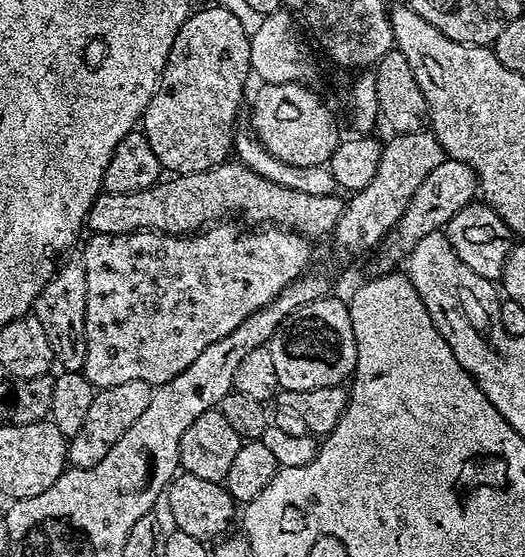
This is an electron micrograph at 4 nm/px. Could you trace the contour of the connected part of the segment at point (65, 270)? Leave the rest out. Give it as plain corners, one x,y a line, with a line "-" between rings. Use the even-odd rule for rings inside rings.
70,254
65,264
58,266
47,281
45,288
33,303
32,315
43,325
43,333
51,344
54,362
60,370
69,372
82,372
86,361
85,318
87,317
87,269
84,258
80,254

